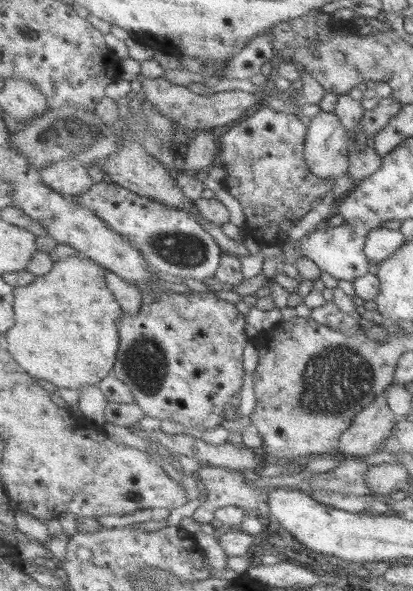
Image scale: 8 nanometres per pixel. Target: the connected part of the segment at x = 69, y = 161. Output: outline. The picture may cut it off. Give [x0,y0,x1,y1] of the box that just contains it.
[41,157,95,196]

